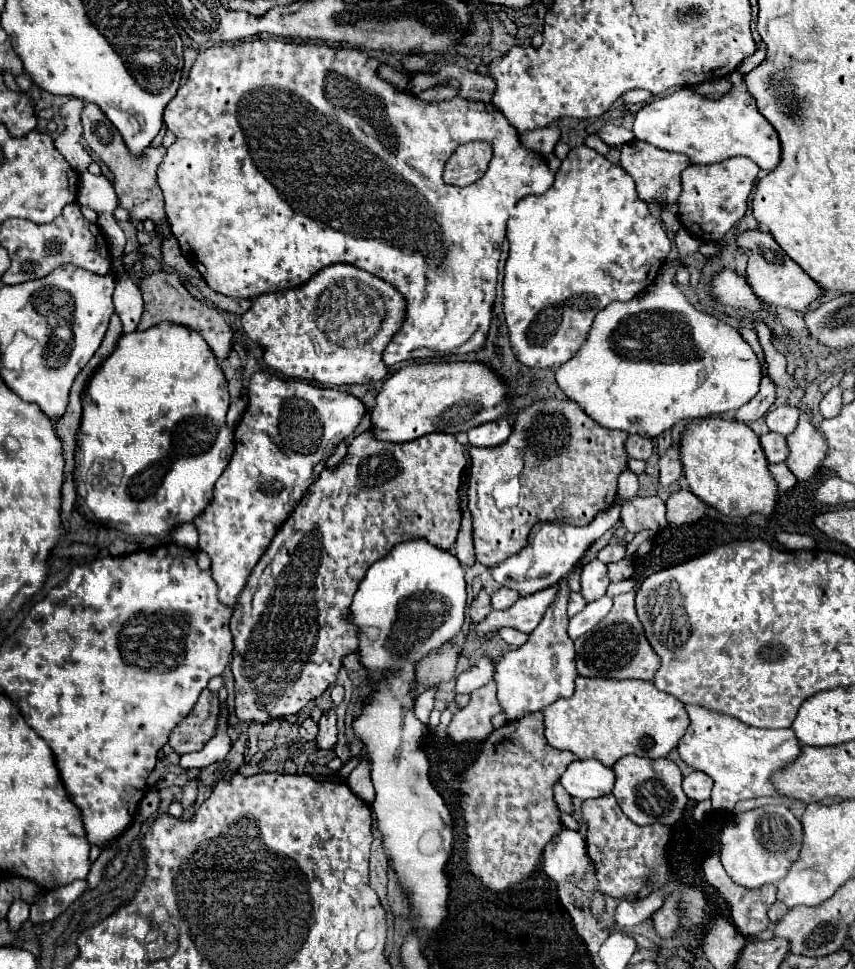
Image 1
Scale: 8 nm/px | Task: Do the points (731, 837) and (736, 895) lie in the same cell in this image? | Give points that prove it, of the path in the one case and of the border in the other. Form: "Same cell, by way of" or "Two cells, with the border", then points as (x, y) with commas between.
Two cells, with the border (719, 855), (723, 869), (726, 869), (726, 872), (732, 877), (732, 880), (734, 880), (735, 883), (738, 883), (740, 886), (745, 886), (746, 888)

